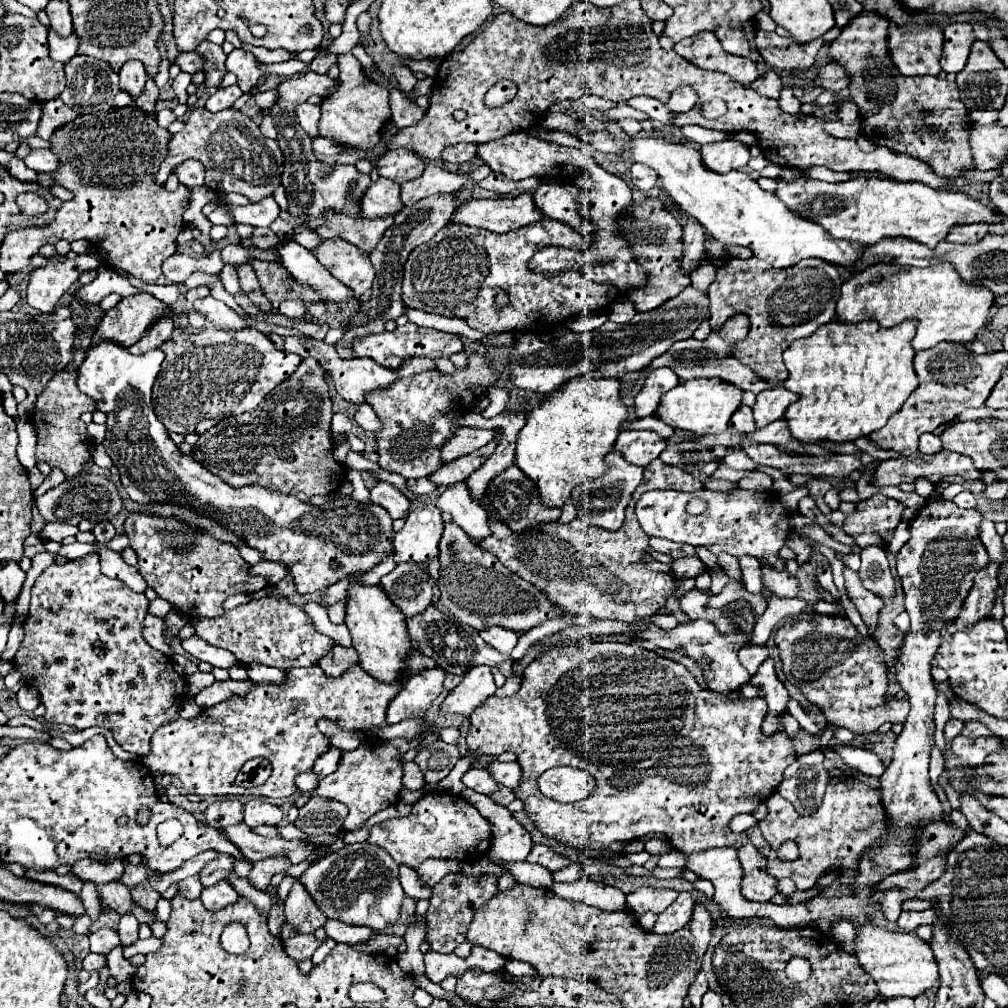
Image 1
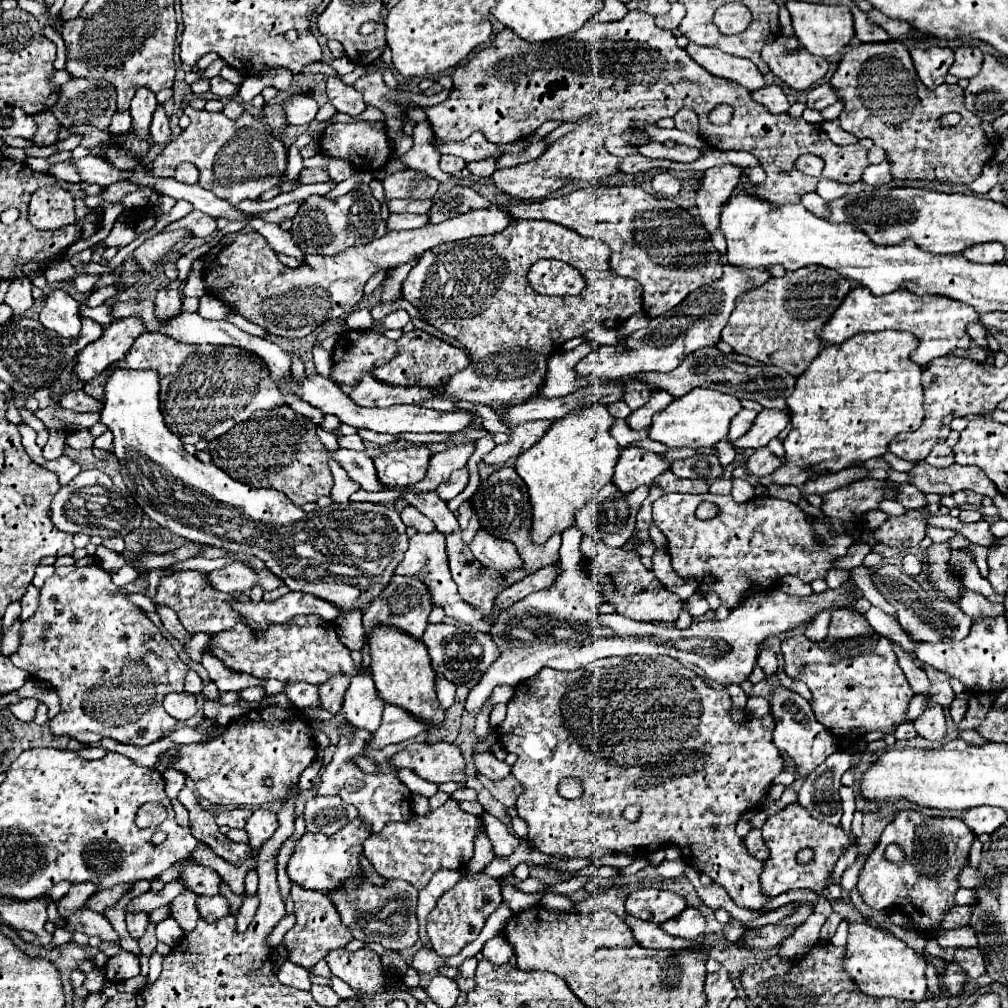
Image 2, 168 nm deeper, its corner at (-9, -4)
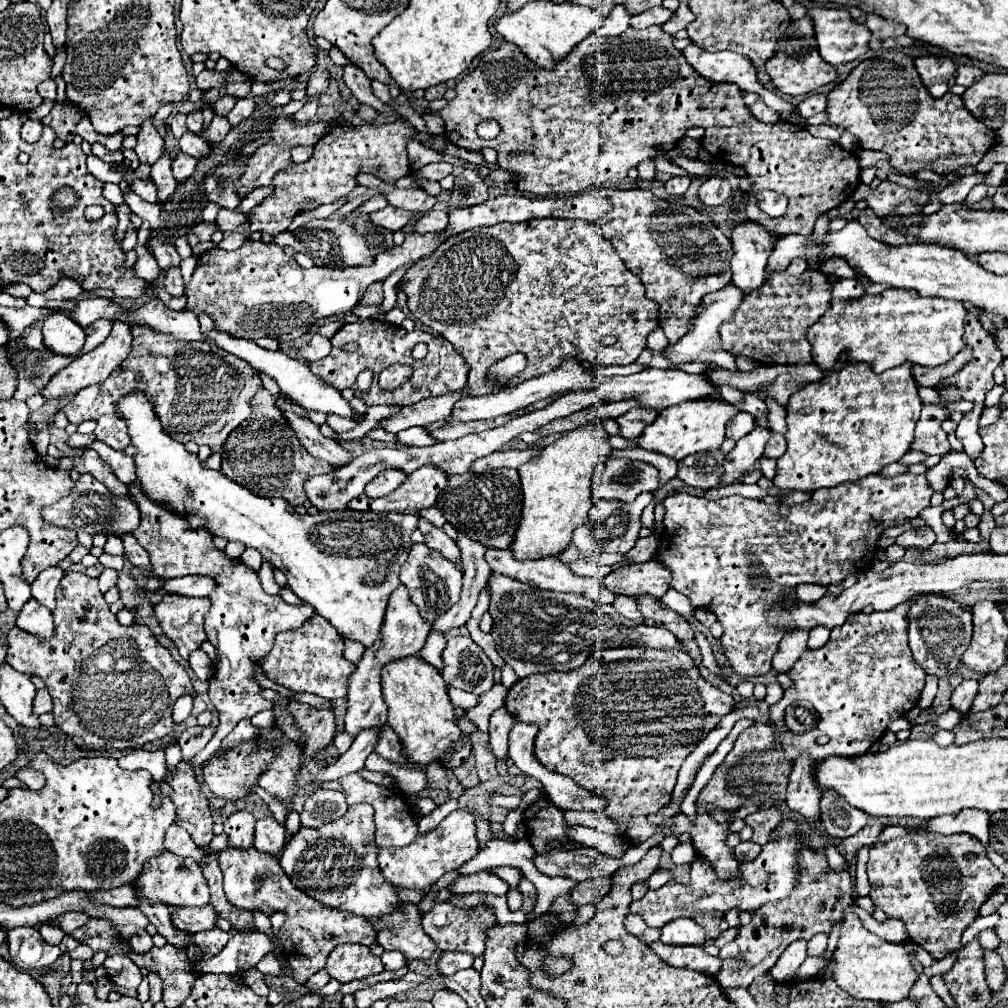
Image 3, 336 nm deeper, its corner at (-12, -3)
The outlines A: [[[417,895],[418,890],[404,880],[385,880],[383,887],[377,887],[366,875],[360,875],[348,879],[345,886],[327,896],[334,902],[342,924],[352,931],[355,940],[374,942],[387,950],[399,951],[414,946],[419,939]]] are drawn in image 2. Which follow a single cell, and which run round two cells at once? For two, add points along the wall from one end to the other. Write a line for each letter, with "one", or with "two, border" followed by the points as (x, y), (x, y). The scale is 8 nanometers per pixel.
A: one

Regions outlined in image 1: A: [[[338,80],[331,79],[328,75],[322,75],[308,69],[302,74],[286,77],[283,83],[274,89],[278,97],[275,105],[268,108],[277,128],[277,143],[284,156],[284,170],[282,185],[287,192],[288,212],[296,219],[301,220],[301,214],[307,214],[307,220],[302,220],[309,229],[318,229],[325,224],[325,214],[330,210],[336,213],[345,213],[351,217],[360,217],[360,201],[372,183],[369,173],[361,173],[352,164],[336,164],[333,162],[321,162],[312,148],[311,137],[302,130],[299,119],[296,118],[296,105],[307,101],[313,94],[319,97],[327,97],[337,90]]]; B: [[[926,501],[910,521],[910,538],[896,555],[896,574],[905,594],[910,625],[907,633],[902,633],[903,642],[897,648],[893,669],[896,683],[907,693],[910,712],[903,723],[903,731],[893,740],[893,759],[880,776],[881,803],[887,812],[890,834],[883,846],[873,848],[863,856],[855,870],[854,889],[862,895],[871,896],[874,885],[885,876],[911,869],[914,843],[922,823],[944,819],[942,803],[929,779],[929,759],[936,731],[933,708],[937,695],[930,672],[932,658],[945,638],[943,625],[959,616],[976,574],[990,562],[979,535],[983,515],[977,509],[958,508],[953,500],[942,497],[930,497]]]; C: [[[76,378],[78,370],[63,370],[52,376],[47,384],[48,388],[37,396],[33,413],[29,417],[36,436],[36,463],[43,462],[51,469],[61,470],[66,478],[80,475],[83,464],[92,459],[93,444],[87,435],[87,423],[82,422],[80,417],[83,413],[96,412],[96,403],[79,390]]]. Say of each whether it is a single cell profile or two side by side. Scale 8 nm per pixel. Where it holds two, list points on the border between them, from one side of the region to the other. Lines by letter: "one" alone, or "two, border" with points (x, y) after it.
A: one
B: one
C: one

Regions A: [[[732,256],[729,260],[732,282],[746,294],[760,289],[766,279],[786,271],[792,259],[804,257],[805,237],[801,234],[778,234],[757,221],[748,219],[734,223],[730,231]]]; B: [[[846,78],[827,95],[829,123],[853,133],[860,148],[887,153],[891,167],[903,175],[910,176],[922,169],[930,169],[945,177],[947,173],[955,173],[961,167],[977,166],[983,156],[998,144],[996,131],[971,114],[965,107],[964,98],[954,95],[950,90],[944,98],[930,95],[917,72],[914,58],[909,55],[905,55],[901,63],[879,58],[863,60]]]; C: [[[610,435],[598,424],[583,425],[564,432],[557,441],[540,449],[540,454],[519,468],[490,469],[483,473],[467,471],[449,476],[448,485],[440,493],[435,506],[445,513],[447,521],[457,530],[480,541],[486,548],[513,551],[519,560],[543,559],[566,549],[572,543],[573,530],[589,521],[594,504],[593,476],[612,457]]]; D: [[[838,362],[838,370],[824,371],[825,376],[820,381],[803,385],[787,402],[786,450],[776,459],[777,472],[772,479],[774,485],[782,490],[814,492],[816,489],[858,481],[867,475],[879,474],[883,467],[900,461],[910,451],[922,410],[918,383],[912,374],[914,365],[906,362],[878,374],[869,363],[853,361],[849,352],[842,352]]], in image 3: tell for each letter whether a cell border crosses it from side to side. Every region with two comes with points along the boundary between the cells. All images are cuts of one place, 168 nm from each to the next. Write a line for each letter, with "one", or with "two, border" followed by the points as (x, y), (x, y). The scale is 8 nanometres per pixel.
A: two, border (784, 235), (774, 246), (773, 252), (767, 260), (765, 279)
B: one
C: two, border (516, 469), (521, 483), (522, 511), (513, 542), (509, 547), (510, 549)
D: one

